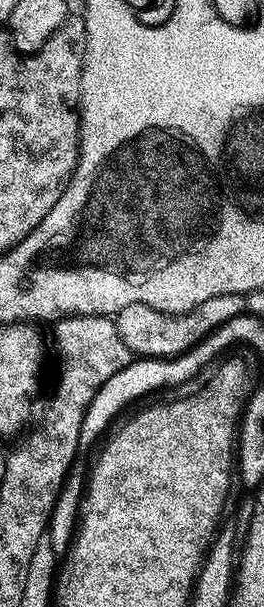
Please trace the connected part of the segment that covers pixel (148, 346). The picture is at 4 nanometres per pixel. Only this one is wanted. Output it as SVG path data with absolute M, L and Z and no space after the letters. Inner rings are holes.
M242 293L217 295L201 303L201 307L193 307L193 311L188 313L162 313L145 303L133 303L122 309L114 318L114 322L121 339L125 339L132 354L143 359L149 357L166 359L177 357L192 345L205 340L213 331L229 323L229 319L244 316L248 312L247 301L248 298Z

